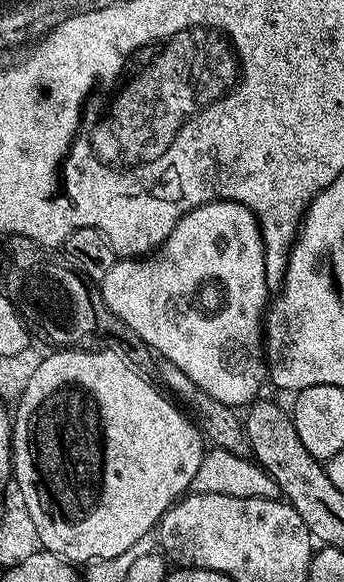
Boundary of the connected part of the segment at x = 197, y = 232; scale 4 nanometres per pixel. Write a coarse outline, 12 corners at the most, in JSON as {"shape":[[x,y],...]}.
{"shape":[[213,200],[103,301],[212,398],[268,376],[258,220]]}

